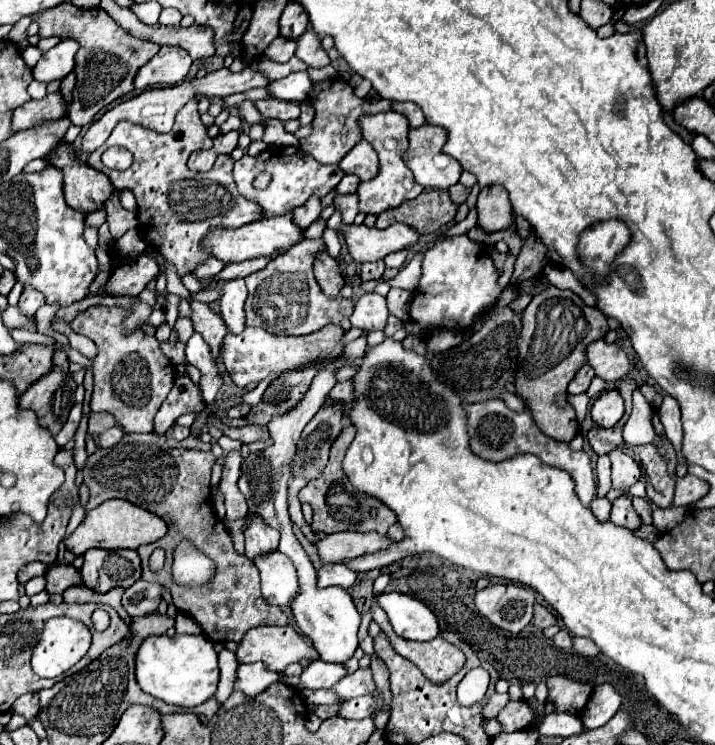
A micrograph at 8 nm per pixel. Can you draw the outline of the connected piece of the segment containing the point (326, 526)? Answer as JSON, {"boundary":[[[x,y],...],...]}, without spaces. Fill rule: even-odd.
{"boundary":[[[347,426],[343,428],[341,438],[337,438],[333,442],[331,448],[331,456],[329,456],[329,464],[323,470],[323,476],[319,480],[309,482],[301,492],[299,492],[299,500],[309,504],[313,508],[313,522],[311,528],[317,534],[333,534],[333,532],[379,532],[381,536],[387,534],[389,526],[397,524],[397,516],[393,516],[393,512],[389,512],[389,508],[383,508],[383,504],[379,500],[373,500],[369,496],[359,498],[355,496],[355,488],[345,480],[345,474],[341,472],[341,460],[345,450],[349,448],[349,444],[355,438],[355,428]],[[371,510],[377,510],[377,516],[371,516]]]}

